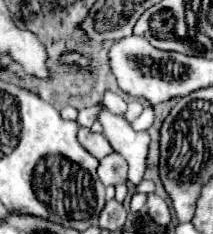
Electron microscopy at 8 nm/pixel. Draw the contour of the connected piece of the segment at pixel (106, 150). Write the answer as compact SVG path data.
M80 127L80 129L78 129L78 141L80 141L80 145L82 145L86 151L90 151L96 159L104 159L106 155L112 153L112 147L110 147L108 139L106 139L102 133L94 133L94 131L86 129L86 127Z

